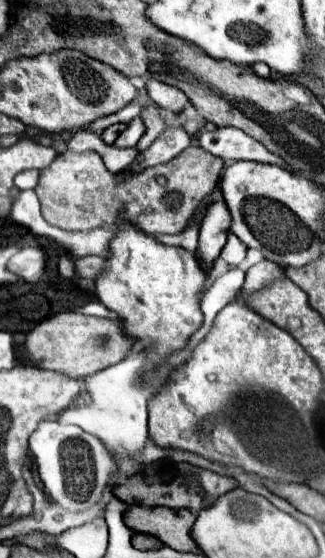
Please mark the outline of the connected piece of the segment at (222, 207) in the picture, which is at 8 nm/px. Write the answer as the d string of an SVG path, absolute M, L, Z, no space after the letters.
M214 202L202 220L200 240L198 240L198 256L204 272L210 272L214 262L220 256L220 250L226 244L226 234L230 228L230 212L224 202Z

